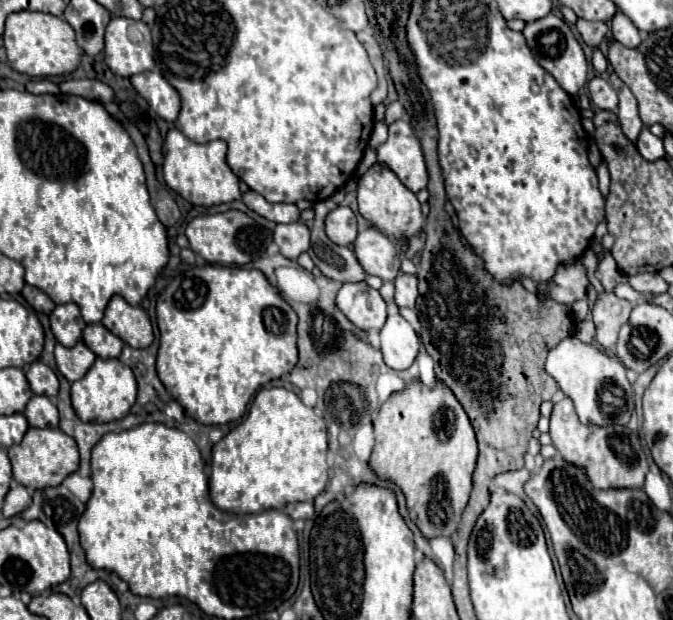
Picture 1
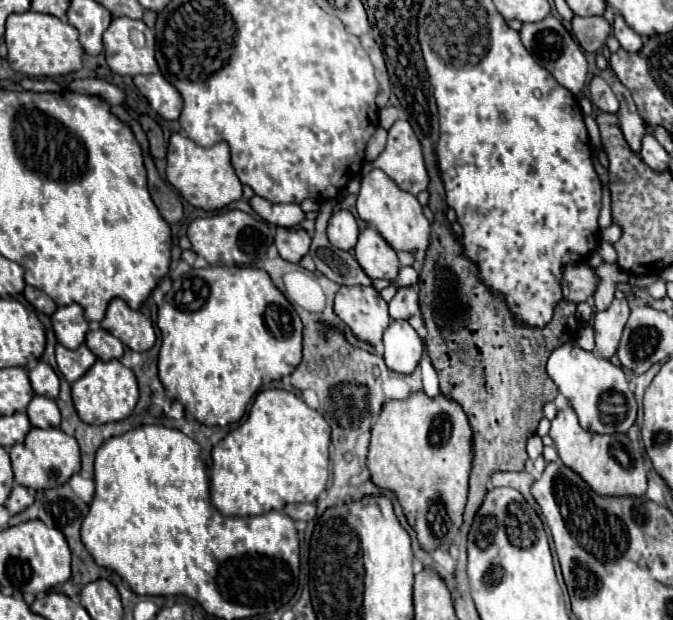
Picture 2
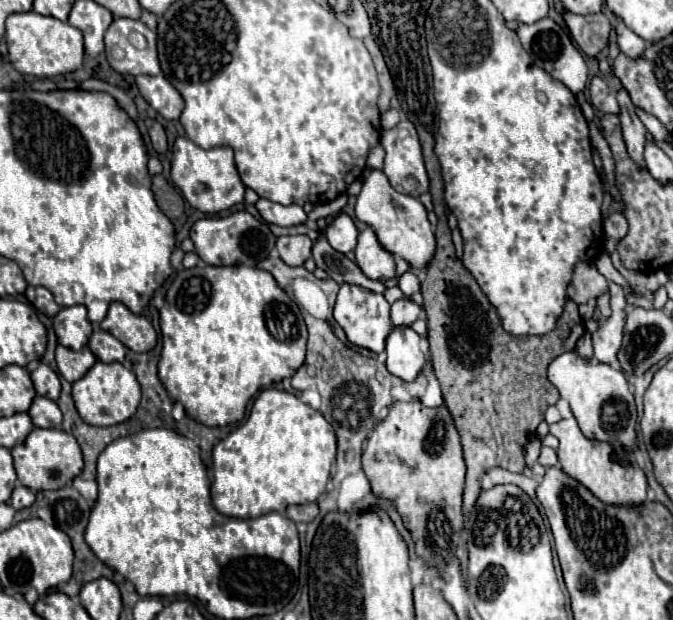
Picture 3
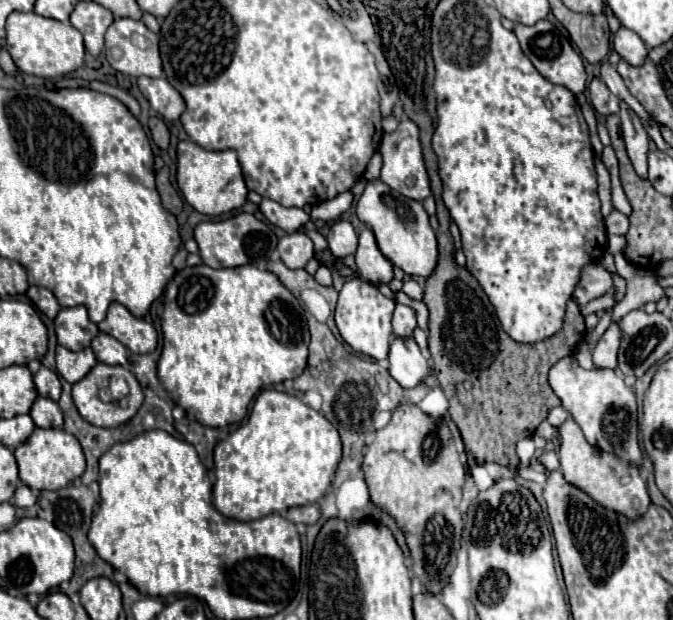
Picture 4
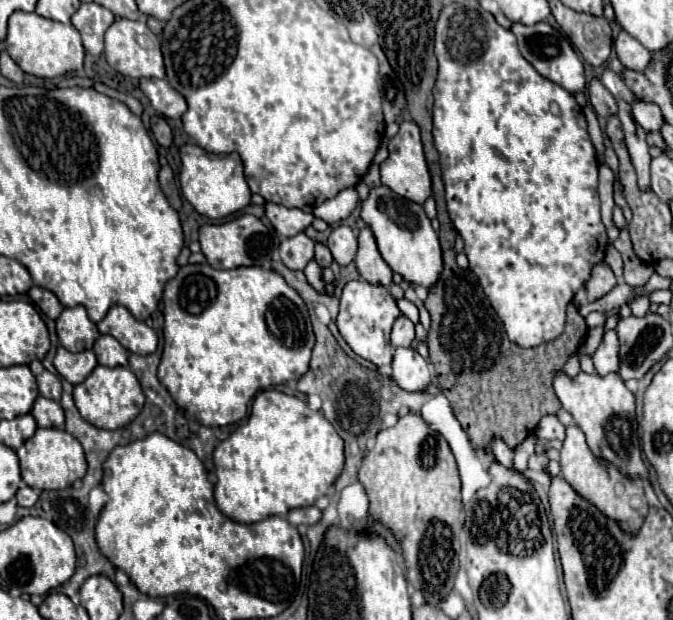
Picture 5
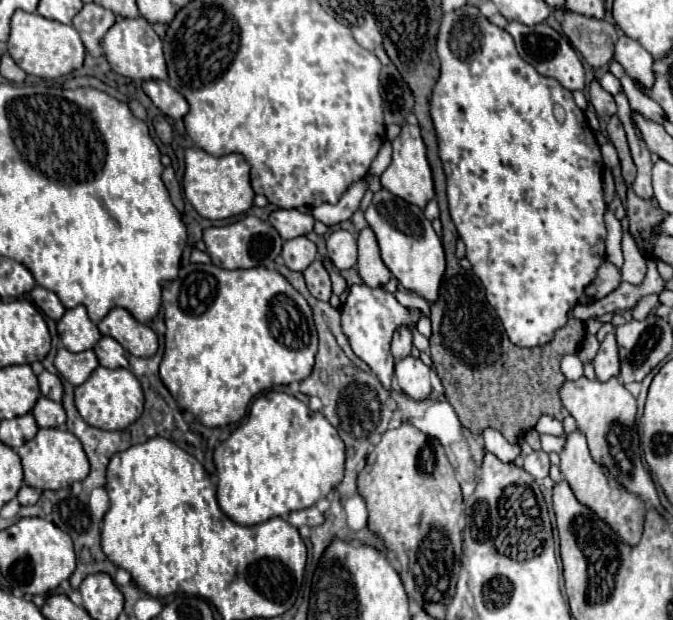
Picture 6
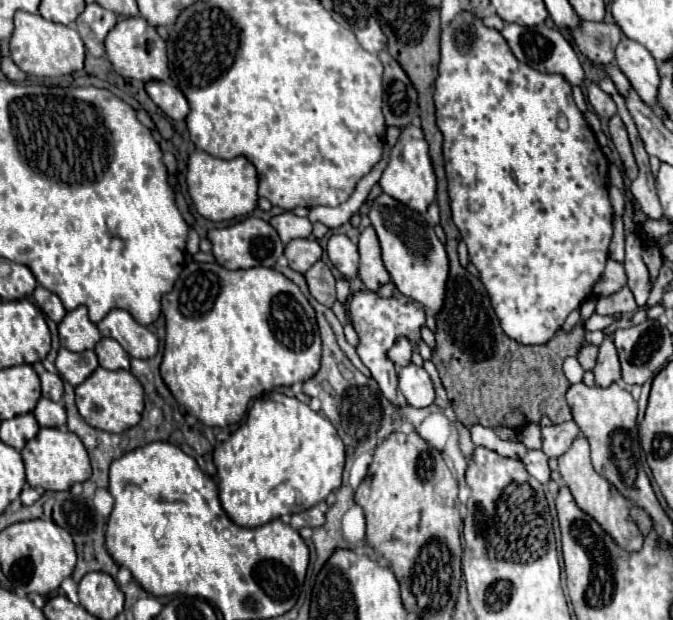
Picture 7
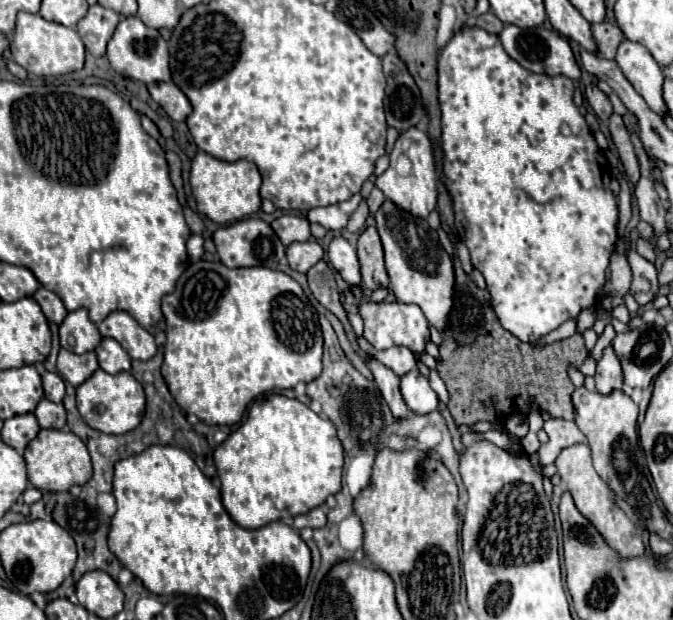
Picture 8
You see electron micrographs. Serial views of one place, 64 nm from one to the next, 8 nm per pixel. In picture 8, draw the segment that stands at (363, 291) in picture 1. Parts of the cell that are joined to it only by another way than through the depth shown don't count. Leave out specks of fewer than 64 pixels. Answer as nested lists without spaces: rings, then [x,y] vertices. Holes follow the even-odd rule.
[[[364,302],[360,306],[360,316],[364,320],[364,338],[376,348],[392,348],[392,346],[406,346],[416,356],[420,356],[426,350],[426,344],[430,342],[430,330],[428,322],[422,314],[422,310],[414,304],[400,304],[400,302]],[[370,360],[370,362],[368,362],[368,368],[372,370],[374,380],[376,380],[376,384],[378,384],[378,390],[380,390],[380,394],[382,394],[382,398],[386,400],[386,404],[390,406],[394,418],[398,418],[398,420],[408,418],[408,416],[410,416],[410,410],[408,410],[408,406],[406,406],[404,400],[402,400],[400,384],[398,384],[396,374],[394,374],[392,370],[384,368],[384,366],[382,366],[380,362],[376,362],[376,360]]]

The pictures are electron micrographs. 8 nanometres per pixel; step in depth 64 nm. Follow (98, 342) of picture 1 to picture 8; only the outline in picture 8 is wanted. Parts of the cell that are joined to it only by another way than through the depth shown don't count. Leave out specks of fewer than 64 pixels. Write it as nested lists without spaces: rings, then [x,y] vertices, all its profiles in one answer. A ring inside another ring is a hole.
[[[104,338],[96,346],[96,356],[98,356],[100,368],[106,370],[108,374],[118,374],[118,372],[128,372],[130,370],[130,362],[132,362],[130,356],[112,338]]]

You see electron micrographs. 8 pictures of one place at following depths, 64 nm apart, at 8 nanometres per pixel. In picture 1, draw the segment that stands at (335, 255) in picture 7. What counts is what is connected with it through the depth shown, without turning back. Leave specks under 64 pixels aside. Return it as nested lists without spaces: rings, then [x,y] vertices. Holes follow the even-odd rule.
[[[336,206],[326,216],[326,234],[334,244],[350,246],[356,240],[356,216],[346,206]]]

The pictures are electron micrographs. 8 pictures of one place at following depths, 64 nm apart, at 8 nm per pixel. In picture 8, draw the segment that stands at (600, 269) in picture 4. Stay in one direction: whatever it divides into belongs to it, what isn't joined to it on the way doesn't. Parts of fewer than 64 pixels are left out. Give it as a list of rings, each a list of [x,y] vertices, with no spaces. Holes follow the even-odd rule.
[[[612,254],[610,258],[610,278],[606,282],[606,292],[610,296],[626,296],[632,284],[632,268],[626,254]]]

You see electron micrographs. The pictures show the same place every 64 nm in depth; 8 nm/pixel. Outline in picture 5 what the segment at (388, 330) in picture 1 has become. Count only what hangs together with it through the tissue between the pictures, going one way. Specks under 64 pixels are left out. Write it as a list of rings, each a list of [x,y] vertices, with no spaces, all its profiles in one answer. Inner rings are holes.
[[[398,348],[392,360],[392,378],[406,392],[424,392],[430,384],[428,362],[412,348]]]

